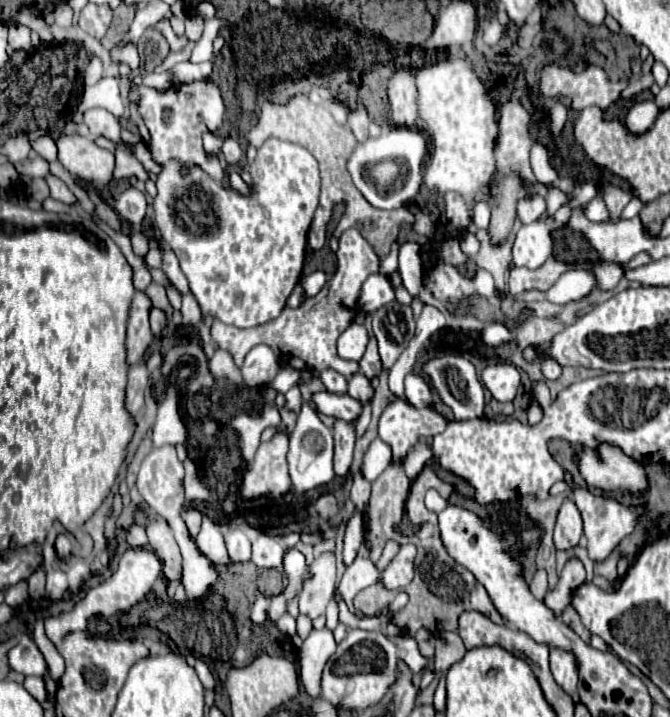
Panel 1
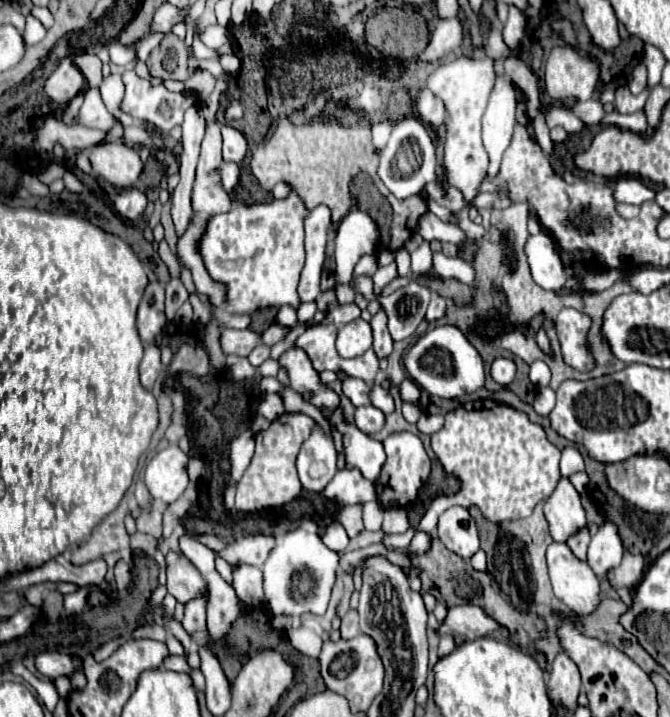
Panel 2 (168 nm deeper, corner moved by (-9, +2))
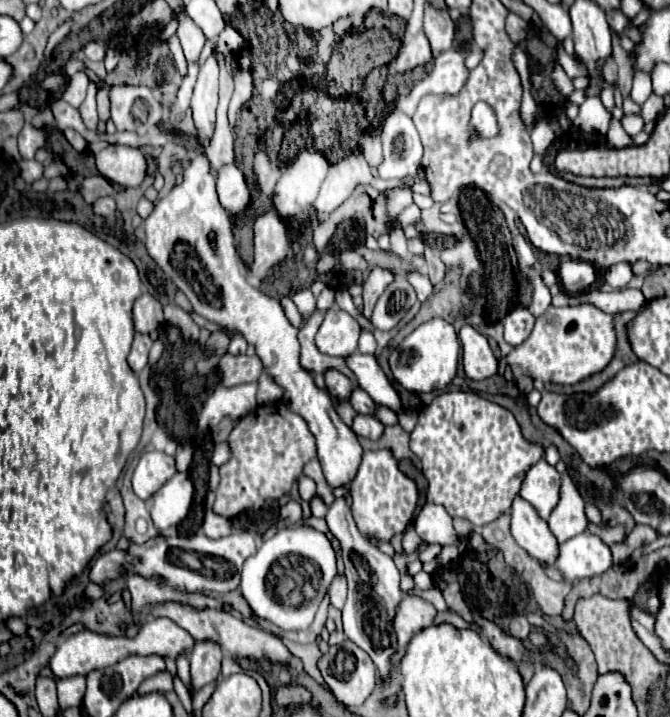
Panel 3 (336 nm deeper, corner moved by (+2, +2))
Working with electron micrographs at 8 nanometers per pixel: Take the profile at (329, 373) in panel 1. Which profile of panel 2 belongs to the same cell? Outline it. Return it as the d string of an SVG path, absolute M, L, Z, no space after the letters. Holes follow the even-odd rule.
M345 379L343 381L343 393L351 399L351 403L355 407L361 407L361 405L371 405L371 399L369 399L369 391L371 387L367 383L363 383L361 379Z

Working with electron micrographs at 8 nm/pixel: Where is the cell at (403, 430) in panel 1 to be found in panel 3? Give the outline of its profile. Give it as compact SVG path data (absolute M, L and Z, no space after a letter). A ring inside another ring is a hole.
M378 449L378 451L366 451L358 469L356 479L350 483L350 499L352 499L352 515L354 521L360 529L362 535L374 535L382 541L390 541L390 537L394 533L402 533L406 529L406 525L410 523L416 505L418 505L418 487L416 483L406 477L400 467L398 467L398 459L392 455L390 449Z

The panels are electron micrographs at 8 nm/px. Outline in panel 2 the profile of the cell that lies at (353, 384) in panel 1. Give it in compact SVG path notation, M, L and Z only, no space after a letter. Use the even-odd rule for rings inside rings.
M375 383L373 389L371 389L371 403L373 403L377 409L381 409L385 415L389 415L389 413L395 409L393 397L391 397L389 391L385 391L379 383Z

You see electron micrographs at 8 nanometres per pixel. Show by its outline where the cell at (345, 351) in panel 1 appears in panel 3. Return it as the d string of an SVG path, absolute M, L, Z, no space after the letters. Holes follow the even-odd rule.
M334 305L324 313L324 323L316 335L316 345L326 355L348 357L358 349L358 337L358 321Z

